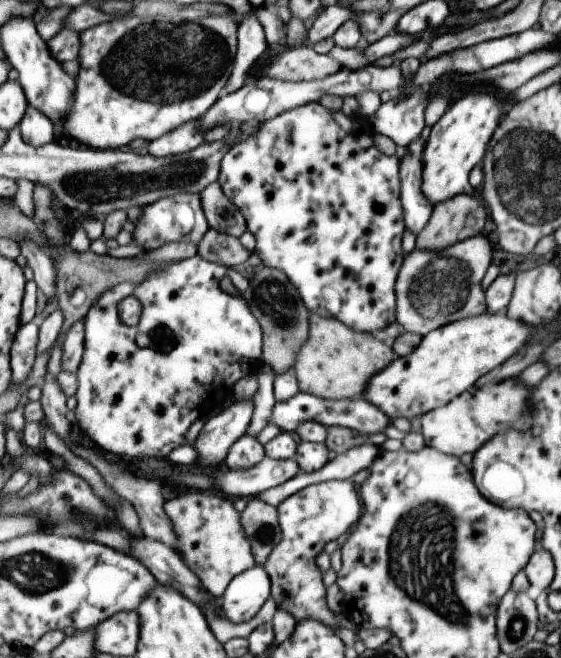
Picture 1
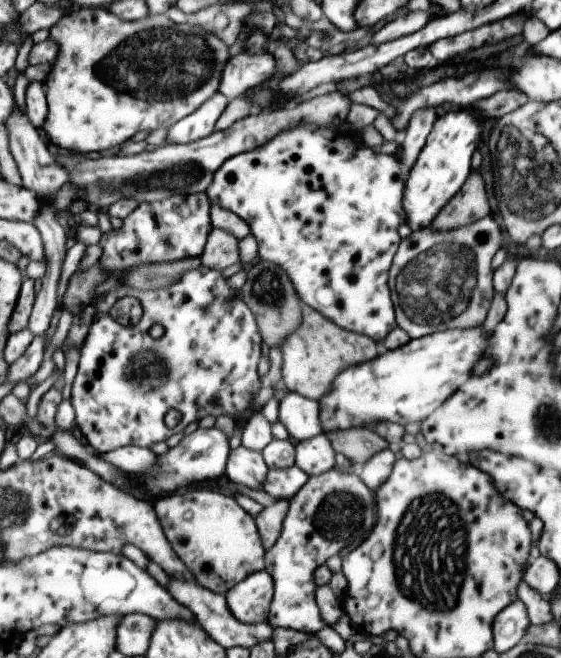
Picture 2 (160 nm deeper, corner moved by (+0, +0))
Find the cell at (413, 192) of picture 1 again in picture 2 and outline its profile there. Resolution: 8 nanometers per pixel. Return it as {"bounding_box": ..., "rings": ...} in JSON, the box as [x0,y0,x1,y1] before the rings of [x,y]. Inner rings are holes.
{"bounding_box":[400,107,442,171],"rings":[[[435,107],[417,109],[410,118],[409,126],[400,137],[402,139],[401,164],[406,171],[418,161],[421,151],[427,144],[429,133],[433,130],[441,112],[442,110]]]}

